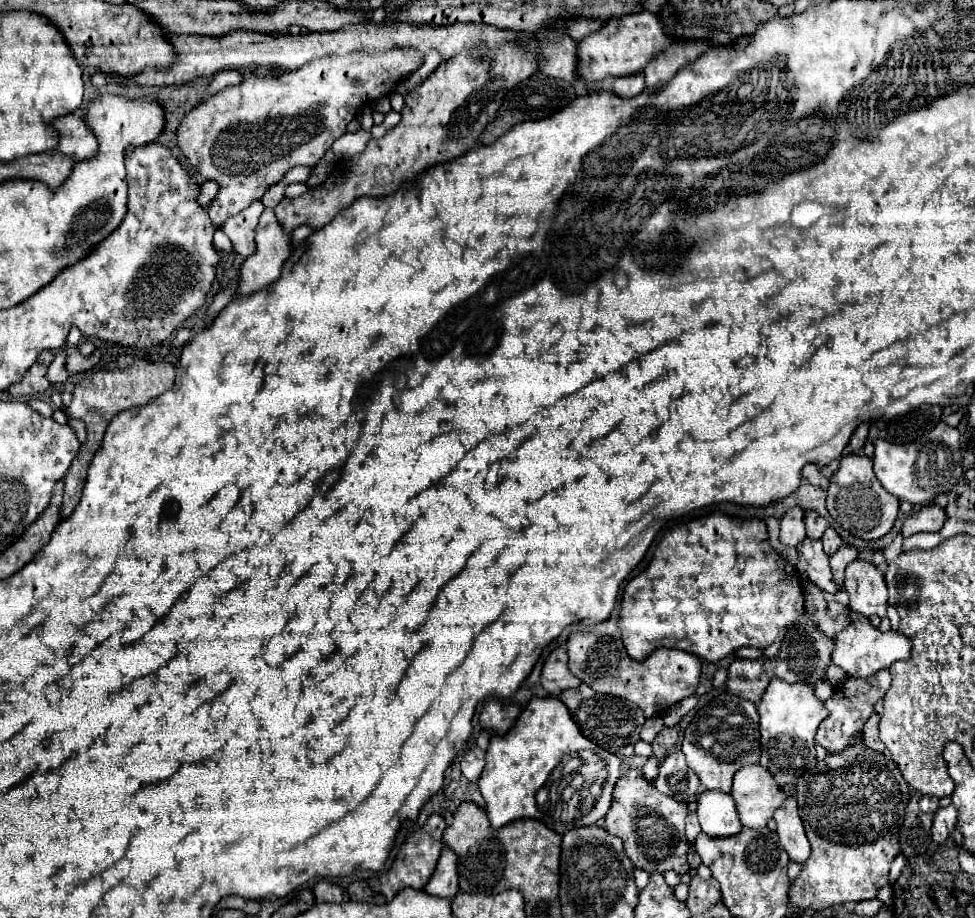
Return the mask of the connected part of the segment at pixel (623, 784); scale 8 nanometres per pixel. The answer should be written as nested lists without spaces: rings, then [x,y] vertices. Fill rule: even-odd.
[[[629,769],[615,785],[613,791],[613,803],[605,815],[607,831],[615,837],[621,837],[625,855],[631,859],[631,863],[637,869],[645,869],[649,873],[653,871],[689,871],[687,863],[687,837],[685,837],[685,817],[687,807],[685,803],[675,801],[673,797],[667,797],[663,793],[657,793],[655,787],[637,771]],[[651,827],[659,827],[667,831],[667,847],[661,847],[661,841],[653,837]]]

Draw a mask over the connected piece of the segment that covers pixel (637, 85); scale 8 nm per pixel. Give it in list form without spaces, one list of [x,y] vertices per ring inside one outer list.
[[[643,75],[639,77],[621,77],[613,83],[613,91],[615,95],[623,97],[623,99],[631,99],[631,97],[637,97],[641,91],[643,91]]]

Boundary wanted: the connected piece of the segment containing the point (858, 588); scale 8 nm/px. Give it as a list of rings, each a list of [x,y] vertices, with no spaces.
[[[855,559],[845,569],[843,587],[849,593],[849,609],[865,617],[885,617],[887,611],[887,585],[885,575],[871,563]]]

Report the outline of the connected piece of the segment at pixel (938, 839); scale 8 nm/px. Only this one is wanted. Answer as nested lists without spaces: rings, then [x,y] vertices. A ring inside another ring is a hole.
[[[955,805],[943,807],[933,815],[933,829],[931,829],[931,839],[935,845],[947,843],[951,833],[955,831],[957,825],[957,809]]]

